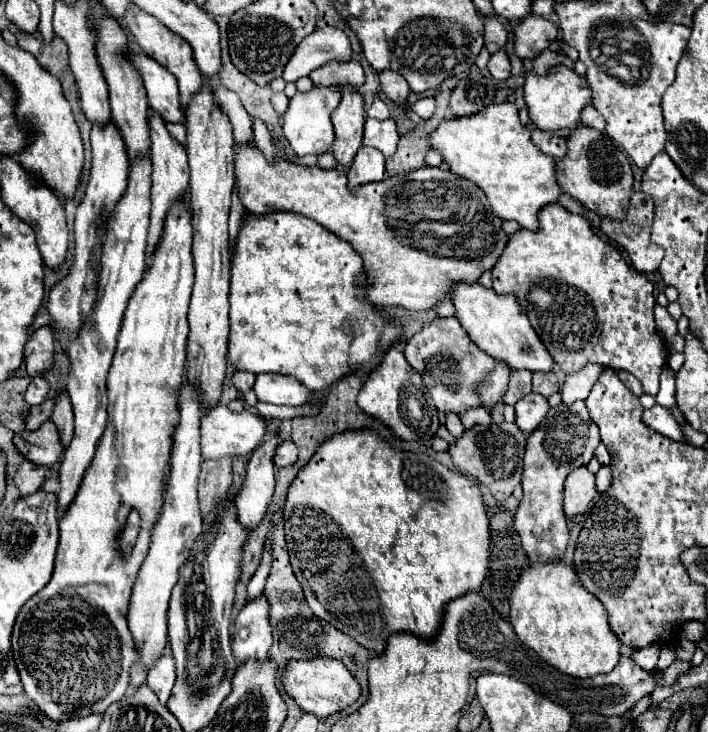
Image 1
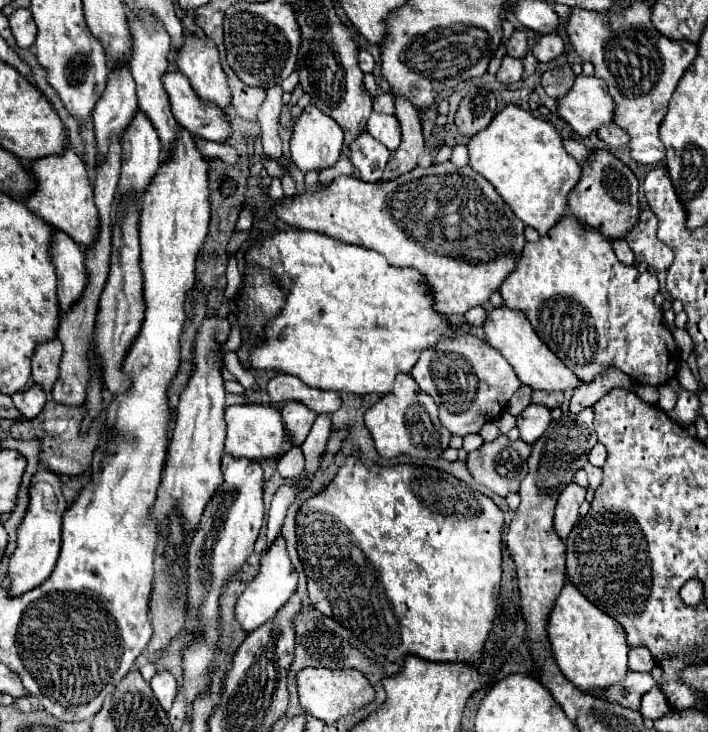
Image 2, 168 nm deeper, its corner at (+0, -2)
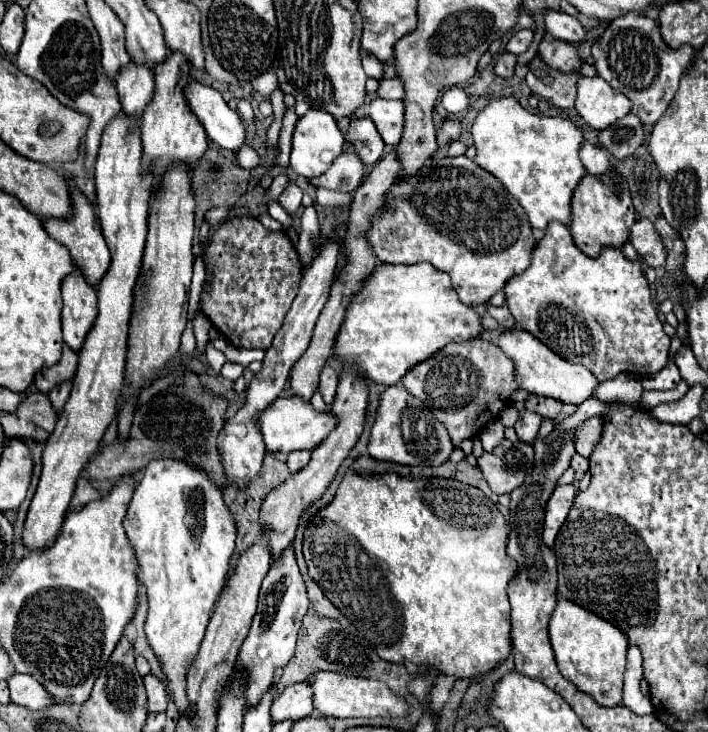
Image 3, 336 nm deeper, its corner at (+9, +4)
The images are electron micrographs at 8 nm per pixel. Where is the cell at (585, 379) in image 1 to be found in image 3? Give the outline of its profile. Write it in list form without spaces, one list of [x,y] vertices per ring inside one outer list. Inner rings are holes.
[[[621,373],[611,381],[603,381],[595,389],[595,397],[605,403],[623,403],[623,405],[639,405],[643,387],[641,379]]]

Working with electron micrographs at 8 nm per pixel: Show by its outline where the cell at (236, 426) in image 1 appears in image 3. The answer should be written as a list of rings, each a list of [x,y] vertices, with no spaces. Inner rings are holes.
[[[281,397],[277,399],[275,405],[267,407],[261,413],[261,431],[263,439],[267,445],[267,451],[271,453],[291,453],[291,451],[301,451],[301,449],[315,449],[335,427],[337,427],[337,417],[325,409],[317,411],[311,401],[305,401],[301,397]]]

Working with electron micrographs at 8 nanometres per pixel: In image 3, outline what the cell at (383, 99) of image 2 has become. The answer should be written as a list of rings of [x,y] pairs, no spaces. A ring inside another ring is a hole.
[[[383,79],[379,83],[379,91],[377,91],[379,97],[383,99],[403,99],[405,97],[405,91],[403,91],[403,85],[401,85],[401,79]]]

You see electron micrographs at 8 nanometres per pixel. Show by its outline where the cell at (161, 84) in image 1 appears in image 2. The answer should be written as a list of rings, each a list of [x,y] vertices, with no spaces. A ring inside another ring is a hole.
[[[168,71],[162,75],[162,85],[166,87],[172,115],[176,123],[190,131],[194,137],[224,143],[230,137],[228,121],[218,107],[206,105],[192,91],[188,79],[180,71]]]

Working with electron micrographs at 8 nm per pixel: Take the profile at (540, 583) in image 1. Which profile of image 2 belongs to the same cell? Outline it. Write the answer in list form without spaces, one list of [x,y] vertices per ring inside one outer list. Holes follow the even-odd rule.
[[[570,581],[562,587],[562,593],[556,597],[556,605],[548,615],[546,629],[550,653],[556,665],[560,667],[562,675],[574,687],[582,691],[594,691],[614,685],[622,681],[622,677],[626,675],[626,659],[630,649],[626,645],[624,629],[616,623],[616,619],[594,607],[594,603],[588,603],[588,599],[582,593],[578,593]]]

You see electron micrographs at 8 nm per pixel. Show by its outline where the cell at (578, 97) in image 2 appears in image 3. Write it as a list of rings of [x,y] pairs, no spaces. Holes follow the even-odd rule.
[[[579,77],[575,109],[589,127],[601,131],[625,117],[631,107],[633,103],[601,77]]]

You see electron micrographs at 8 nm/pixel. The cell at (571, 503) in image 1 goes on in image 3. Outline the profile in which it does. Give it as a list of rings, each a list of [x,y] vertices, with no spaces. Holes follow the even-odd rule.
[[[561,485],[551,493],[547,507],[545,507],[545,527],[543,527],[545,545],[553,547],[555,537],[557,537],[563,521],[567,519],[569,509],[573,505],[573,499],[575,499],[573,485]]]

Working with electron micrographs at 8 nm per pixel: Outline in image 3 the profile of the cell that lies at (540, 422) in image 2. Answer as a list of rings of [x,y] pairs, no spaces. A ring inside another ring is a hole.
[[[523,411],[519,421],[515,423],[515,431],[519,435],[521,441],[525,443],[533,443],[537,439],[537,433],[539,433],[539,425],[541,425],[541,417],[537,417],[537,413],[531,413],[531,411]]]

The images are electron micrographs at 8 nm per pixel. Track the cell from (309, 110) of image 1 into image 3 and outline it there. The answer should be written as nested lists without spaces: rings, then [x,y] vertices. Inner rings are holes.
[[[309,109],[295,127],[293,133],[293,149],[291,149],[291,169],[303,177],[319,177],[323,175],[331,163],[343,153],[345,137],[337,127],[337,121],[331,113],[321,109]]]

